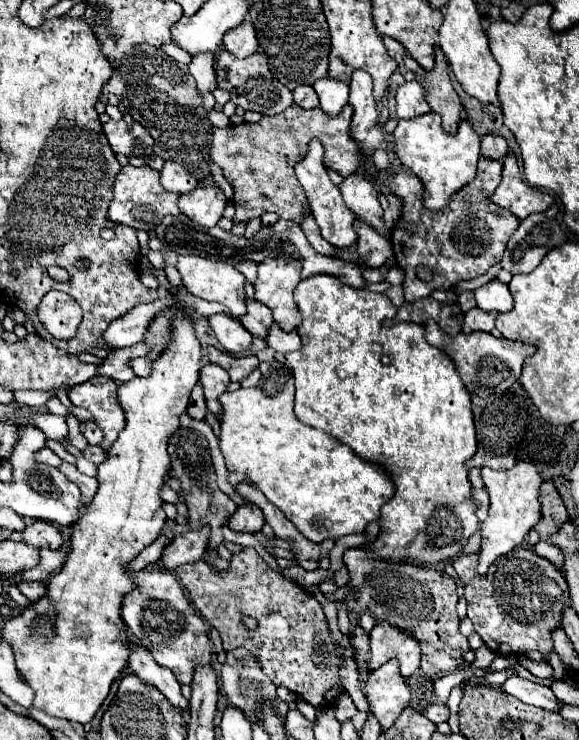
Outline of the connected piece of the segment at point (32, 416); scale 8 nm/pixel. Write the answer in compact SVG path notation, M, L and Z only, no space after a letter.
M15 409L15 415L19 419L27 419L21 421L19 425L31 425L39 431L45 433L47 439L51 439L62 443L68 435L67 421L63 415L53 415L53 413L33 413L33 411L23 411L23 409Z

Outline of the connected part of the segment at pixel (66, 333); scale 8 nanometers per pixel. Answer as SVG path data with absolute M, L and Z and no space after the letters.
M51 290L42 298L37 315L39 321L53 337L69 339L75 335L83 311L71 296L61 291Z

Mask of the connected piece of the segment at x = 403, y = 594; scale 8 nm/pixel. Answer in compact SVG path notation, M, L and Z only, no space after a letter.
M361 547L345 549L343 561L351 575L349 583L353 585L353 599L345 599L343 603L351 613L361 615L365 607L369 607L375 621L389 621L391 625L409 631L421 645L423 677L439 677L459 669L463 663L461 653L469 651L469 641L459 633L459 617L455 611L459 597L453 579L447 579L429 567L373 559Z

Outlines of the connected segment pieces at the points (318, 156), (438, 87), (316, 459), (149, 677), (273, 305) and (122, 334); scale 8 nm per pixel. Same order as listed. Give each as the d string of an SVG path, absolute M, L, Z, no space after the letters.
M315 139L311 141L311 145L307 147L305 157L301 161L297 161L295 173L297 173L297 179L299 179L301 187L305 189L311 213L313 213L313 217L315 217L319 229L321 229L323 239L329 241L335 247L349 247L349 245L353 245L357 241L357 233L353 229L355 215L351 213L351 209L341 199L339 187L333 185L333 181L327 175L327 167L323 165L323 145L321 145L321 141L315 141Z
M411 55L405 57L405 65L407 65L407 69L411 69L417 75L417 79L421 79L425 83L427 103L429 103L431 111L435 111L443 117L443 129L447 133L455 133L457 123L465 115L463 115L461 99L451 85L449 71L439 69L439 67L435 67L433 71L425 71L421 65L417 65L417 61Z
M269 361L261 363L259 369L261 381L257 387L239 387L237 391L225 391L219 397L223 405L219 447L229 469L229 483L253 483L277 509L283 511L283 515L299 529L299 533L303 533L303 537L313 543L321 543L323 539L339 539L349 533L361 533L367 523L379 519L381 507L393 497L393 477L383 465L365 461L363 457L353 453L353 449L349 449L329 433L303 425L295 417L295 381L293 371L289 367L279 361Z
M133 637L133 643L139 647L139 651L131 655L129 669L147 685L159 689L177 709L189 709L189 701L183 697L181 685L175 679L175 675L169 669L157 665L155 659L135 641L135 637Z
M283 243L277 251L277 257L269 257L257 265L257 273L259 275L255 281L255 299L273 311L273 319L275 319L275 323L281 325L281 329L285 329L285 331L297 329L297 325L301 321L301 313L297 311L299 307L295 305L293 291L295 291L297 283L301 281L301 257L299 257L299 253L295 253L295 247L291 243Z
M163 295L163 297L159 297L157 301L151 301L151 303L135 305L129 313L115 319L103 331L103 341L107 341L107 345L111 349L131 347L131 345L139 343L143 339L143 333L145 333L149 321L155 317L155 313L159 313L161 309L171 307L171 305L175 305L175 299L169 297L169 295Z

